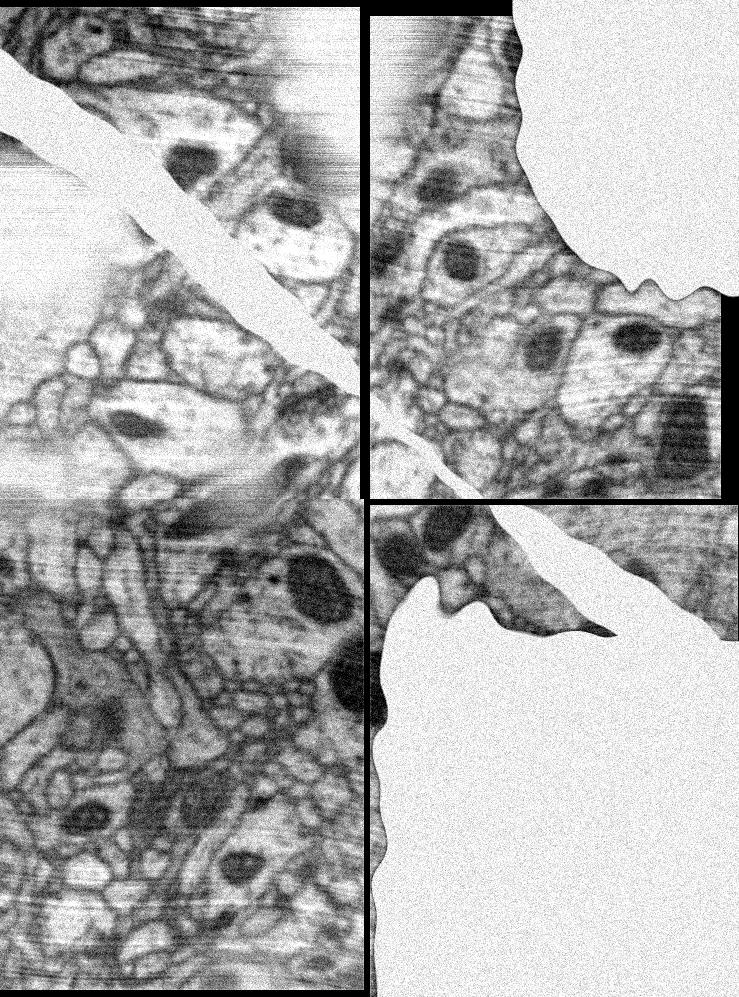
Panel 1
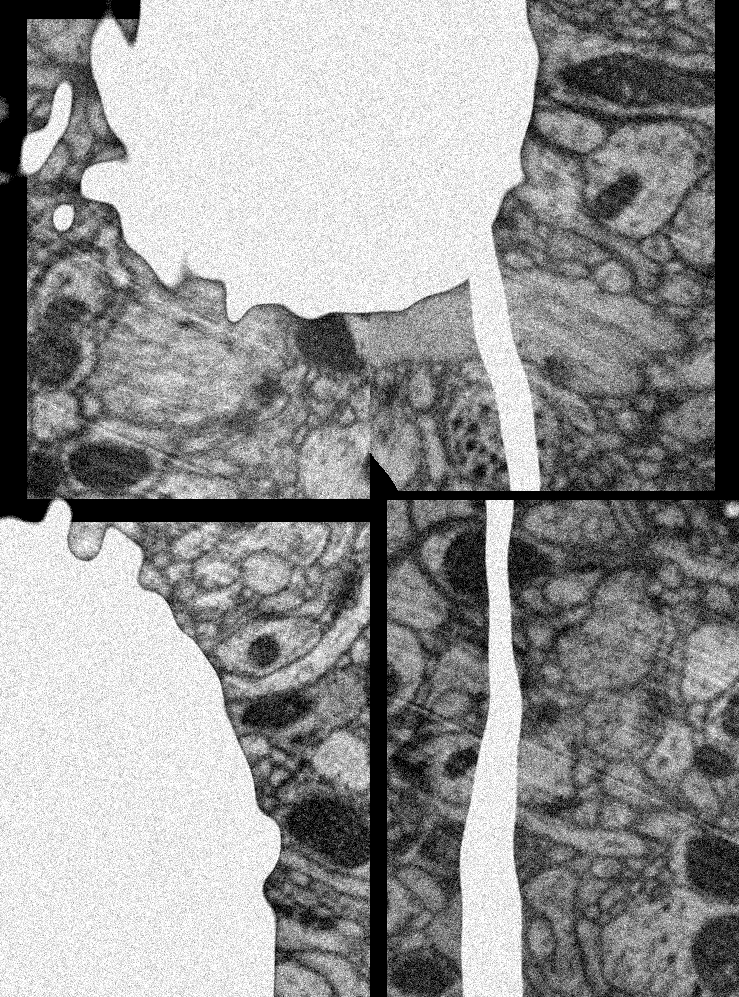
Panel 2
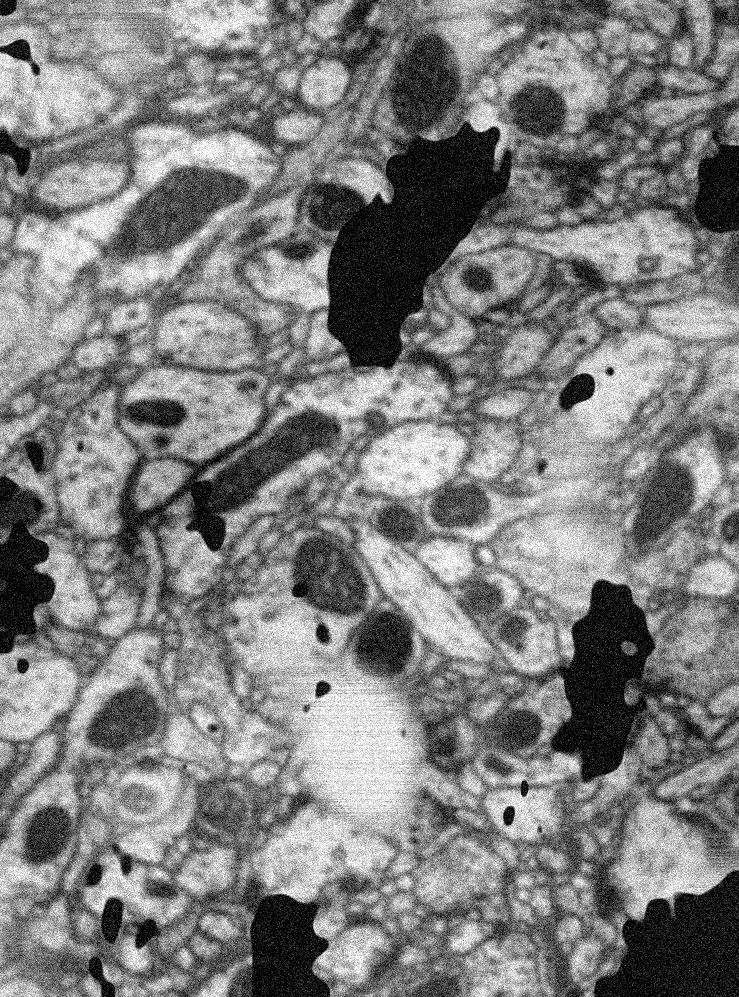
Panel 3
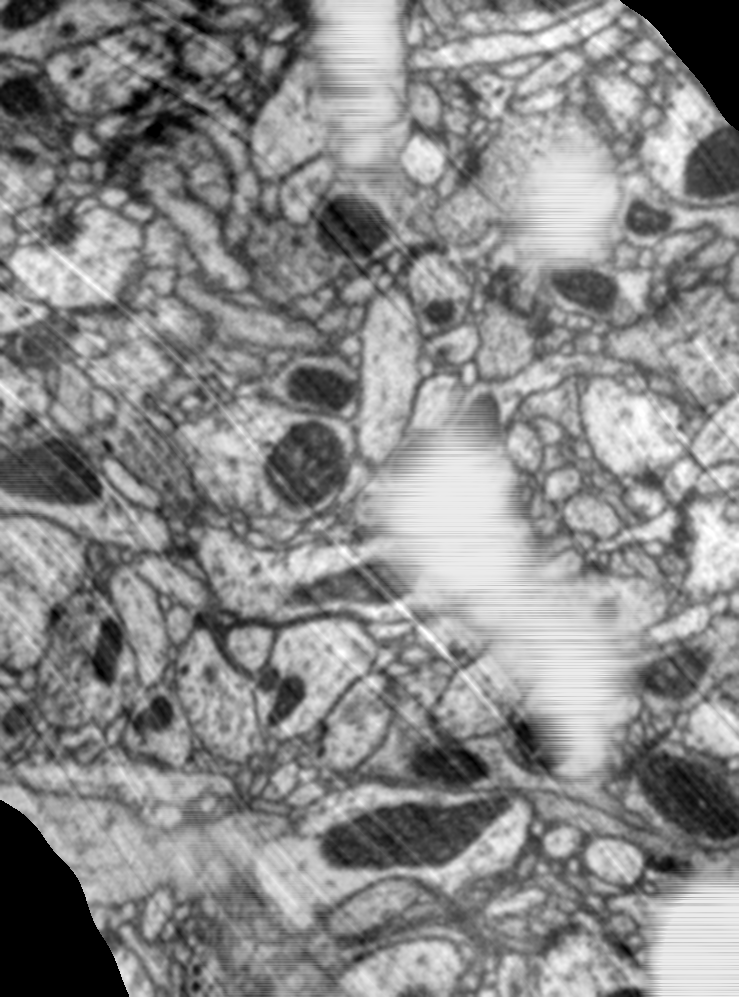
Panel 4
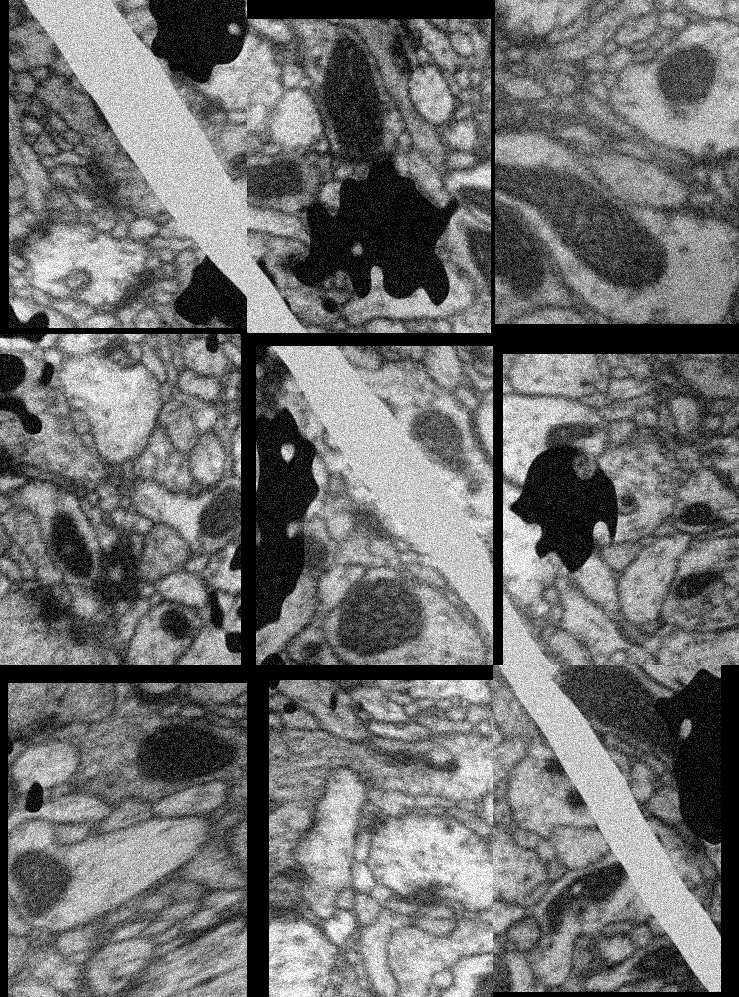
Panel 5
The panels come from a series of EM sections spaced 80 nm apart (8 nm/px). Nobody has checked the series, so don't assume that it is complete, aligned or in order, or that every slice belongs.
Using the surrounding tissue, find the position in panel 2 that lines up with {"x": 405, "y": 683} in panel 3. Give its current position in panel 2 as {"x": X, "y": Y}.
{"x": 720, "y": 829}

